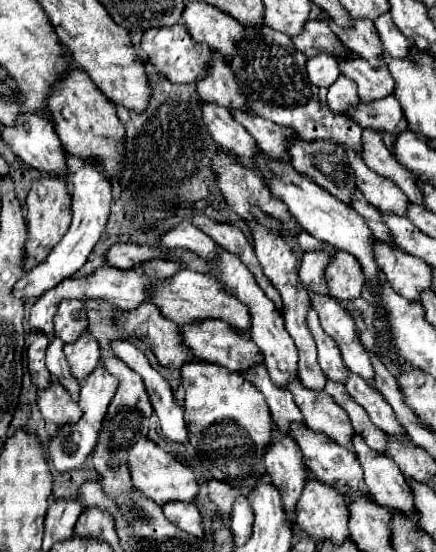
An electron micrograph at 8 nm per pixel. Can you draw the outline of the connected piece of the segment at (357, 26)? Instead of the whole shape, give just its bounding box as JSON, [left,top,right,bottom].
[332,19,386,65]

